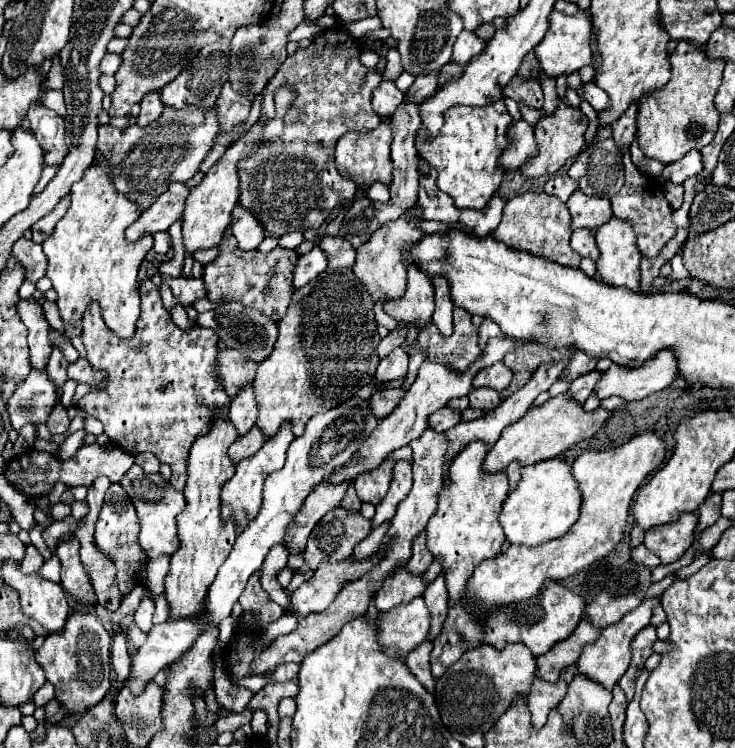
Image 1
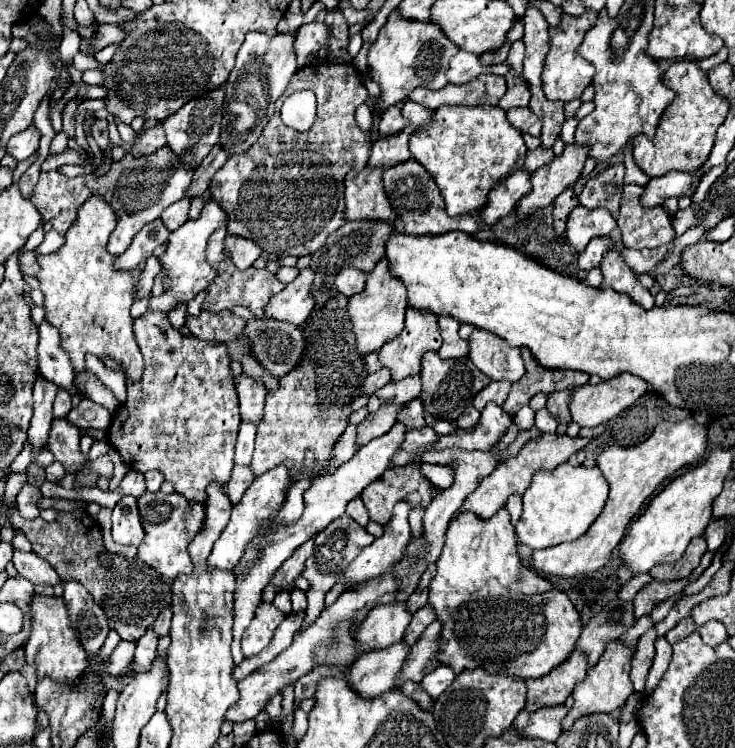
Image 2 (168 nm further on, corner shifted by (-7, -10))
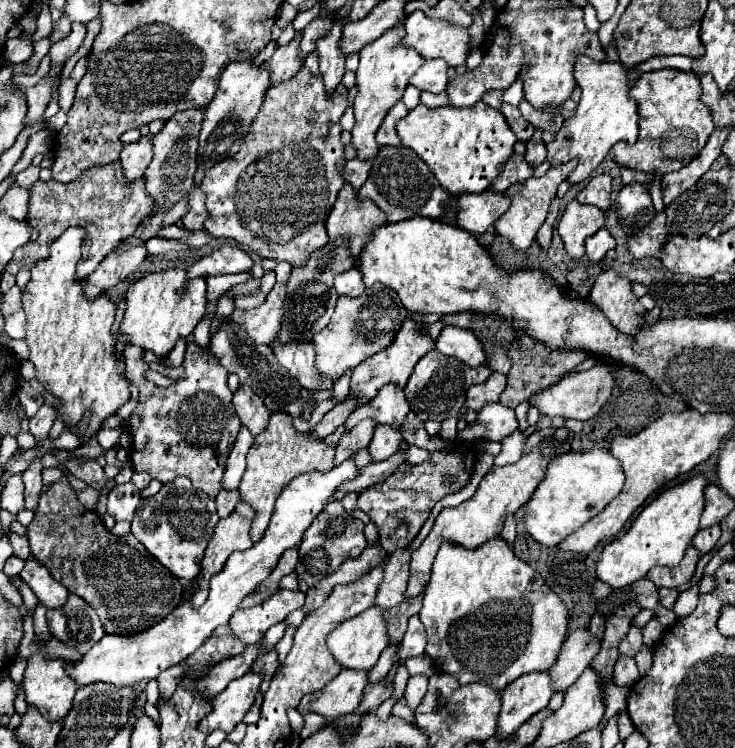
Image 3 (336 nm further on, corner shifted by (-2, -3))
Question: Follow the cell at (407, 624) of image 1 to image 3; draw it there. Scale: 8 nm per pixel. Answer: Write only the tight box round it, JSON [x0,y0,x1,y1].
[297,669,369,719]

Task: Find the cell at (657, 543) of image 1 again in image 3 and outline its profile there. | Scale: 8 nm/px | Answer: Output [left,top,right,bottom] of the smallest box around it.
[647,545,699,587]

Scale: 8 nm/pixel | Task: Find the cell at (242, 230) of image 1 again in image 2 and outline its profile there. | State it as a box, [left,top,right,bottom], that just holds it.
[224,236,260,270]

